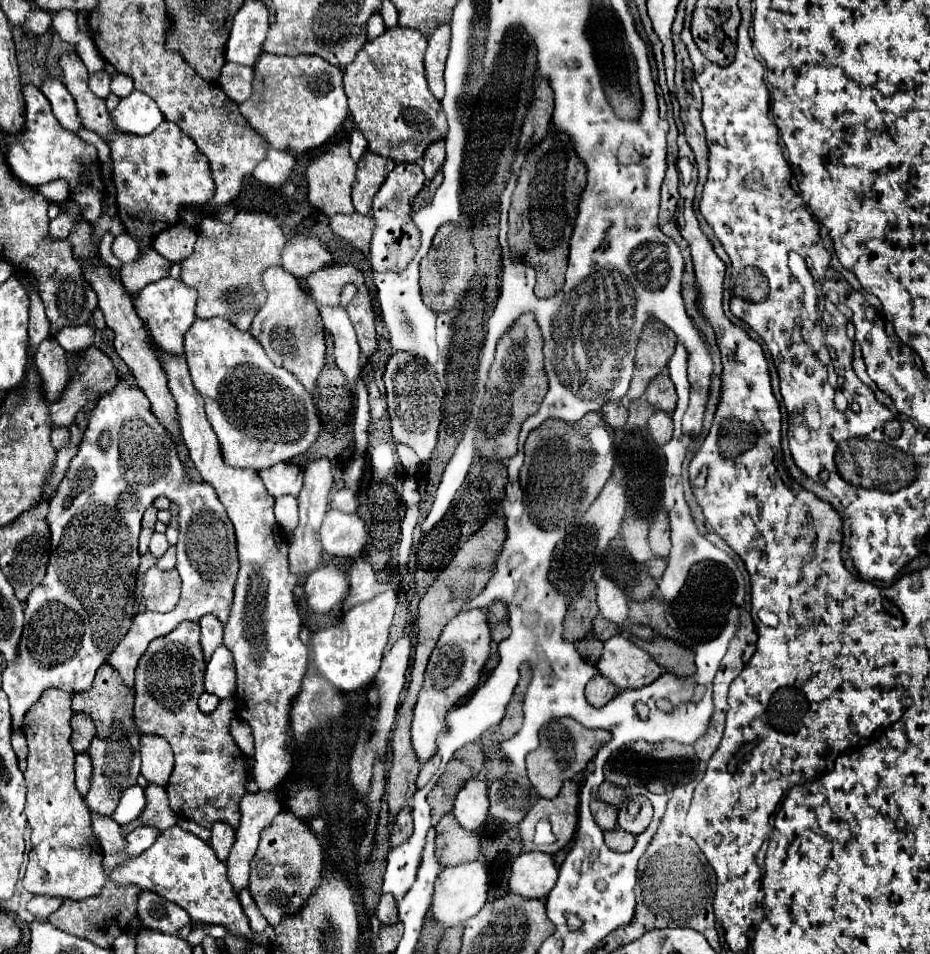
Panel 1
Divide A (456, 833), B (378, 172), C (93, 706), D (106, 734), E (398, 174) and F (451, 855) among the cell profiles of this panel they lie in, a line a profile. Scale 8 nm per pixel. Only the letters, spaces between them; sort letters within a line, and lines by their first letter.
A F
B
C D
E

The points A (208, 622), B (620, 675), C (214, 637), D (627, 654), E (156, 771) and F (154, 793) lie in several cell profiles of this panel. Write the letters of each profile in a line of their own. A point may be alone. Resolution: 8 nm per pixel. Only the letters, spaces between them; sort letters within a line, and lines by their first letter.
A C
B D
E
F

